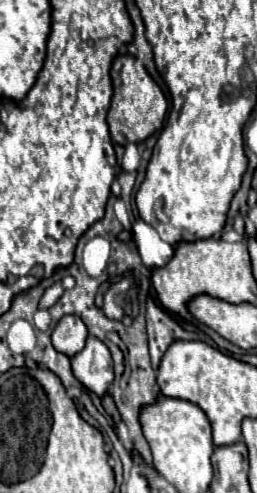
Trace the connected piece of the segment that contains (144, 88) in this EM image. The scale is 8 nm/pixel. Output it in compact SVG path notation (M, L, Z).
M117 55L111 65L111 81L113 81L113 105L111 105L111 139L119 145L139 143L147 139L153 131L163 127L167 117L167 97L161 87L153 81L141 61L133 55Z

